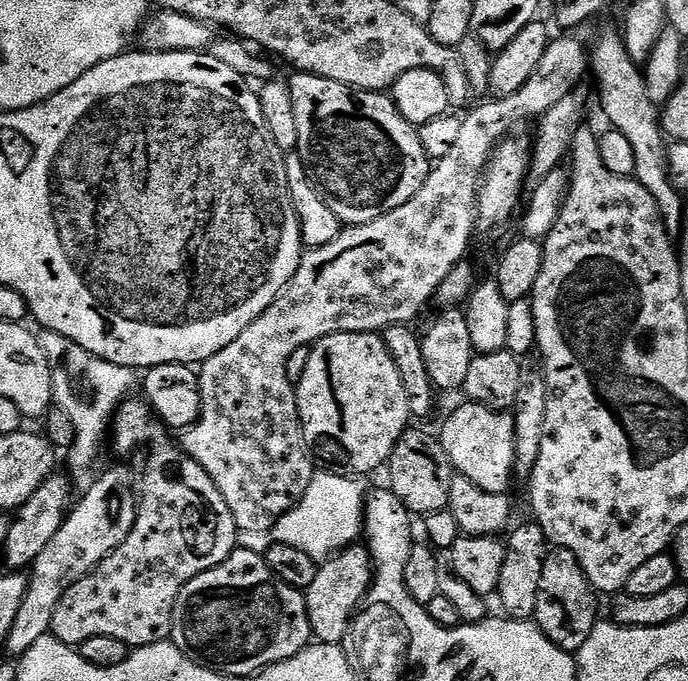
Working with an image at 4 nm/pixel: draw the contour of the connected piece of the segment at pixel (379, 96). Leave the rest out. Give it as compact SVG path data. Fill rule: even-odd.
M296 72L286 80L294 102L294 119L298 122L296 152L308 168L308 177L320 190L320 196L338 214L345 225L369 224L398 206L406 206L428 181L430 158L420 141L417 125L406 122L397 110L391 95L383 91L369 92L367 88L351 88L330 78L309 72Z

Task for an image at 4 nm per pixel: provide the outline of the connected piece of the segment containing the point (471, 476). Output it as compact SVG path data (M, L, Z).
M463 402L444 420L438 439L453 469L488 494L502 495L509 491L516 455L514 454L514 422L508 412L495 412L481 404Z

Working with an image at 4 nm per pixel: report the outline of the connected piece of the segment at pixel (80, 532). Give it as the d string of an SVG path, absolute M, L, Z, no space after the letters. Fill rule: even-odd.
M130 469L101 471L96 481L81 496L84 497L75 501L58 534L50 538L50 546L46 546L46 550L42 550L42 554L38 554L32 563L26 598L22 598L18 618L14 618L14 626L10 628L6 652L12 658L24 656L26 650L38 642L38 638L51 633L54 610L62 594L66 594L74 582L91 574L110 553L122 546L122 542L126 542L130 530L134 530L138 511L138 484L132 481Z

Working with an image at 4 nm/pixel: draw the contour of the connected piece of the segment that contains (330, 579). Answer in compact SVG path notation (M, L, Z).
M353 546L337 552L317 567L314 582L310 582L304 592L304 601L312 635L319 643L343 645L352 618L363 605L364 597L372 586L373 575L372 556L364 546Z

